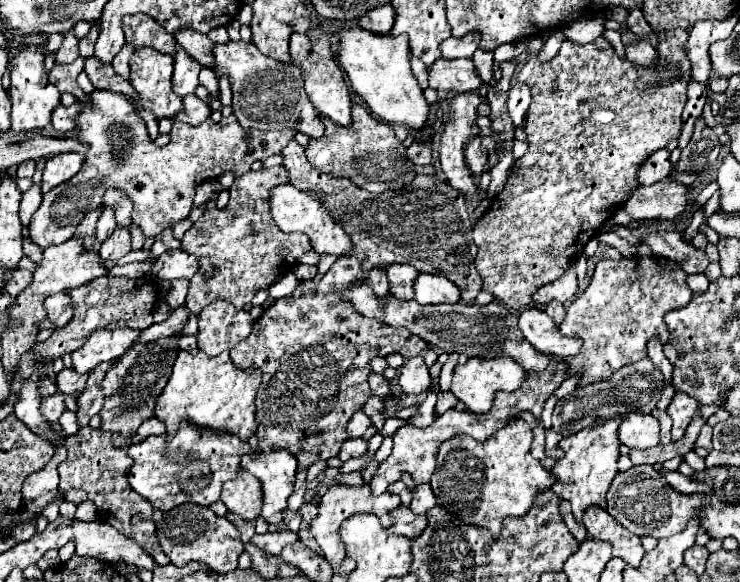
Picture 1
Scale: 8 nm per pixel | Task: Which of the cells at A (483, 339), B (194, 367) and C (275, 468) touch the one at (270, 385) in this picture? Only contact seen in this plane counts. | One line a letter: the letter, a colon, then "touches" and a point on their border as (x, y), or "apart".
A: touches (381, 322)
B: touches (257, 386)
C: touches (291, 455)

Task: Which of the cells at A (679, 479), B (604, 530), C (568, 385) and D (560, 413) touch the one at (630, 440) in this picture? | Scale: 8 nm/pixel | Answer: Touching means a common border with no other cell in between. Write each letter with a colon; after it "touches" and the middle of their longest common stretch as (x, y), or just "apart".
A: apart
B: apart
C: apart
D: touches (635, 412)

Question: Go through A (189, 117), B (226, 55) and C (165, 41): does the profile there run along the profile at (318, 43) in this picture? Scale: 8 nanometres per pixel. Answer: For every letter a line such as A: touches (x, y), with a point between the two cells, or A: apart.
A: apart
B: touches (305, 88)
C: apart

